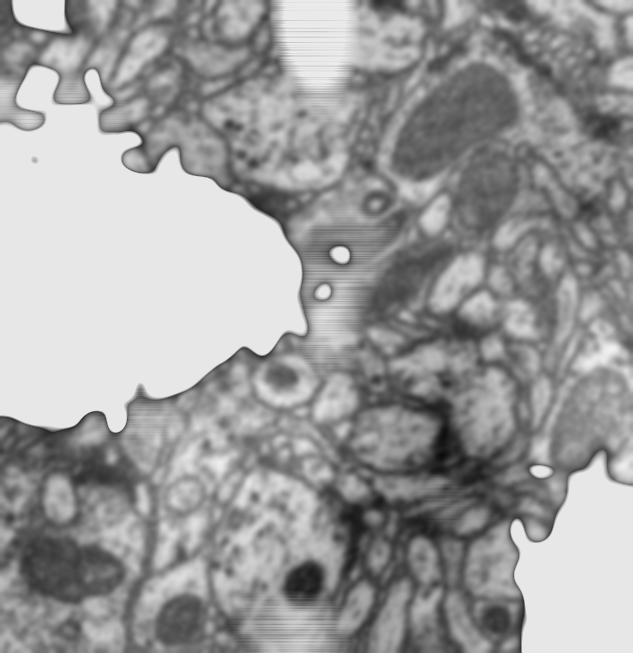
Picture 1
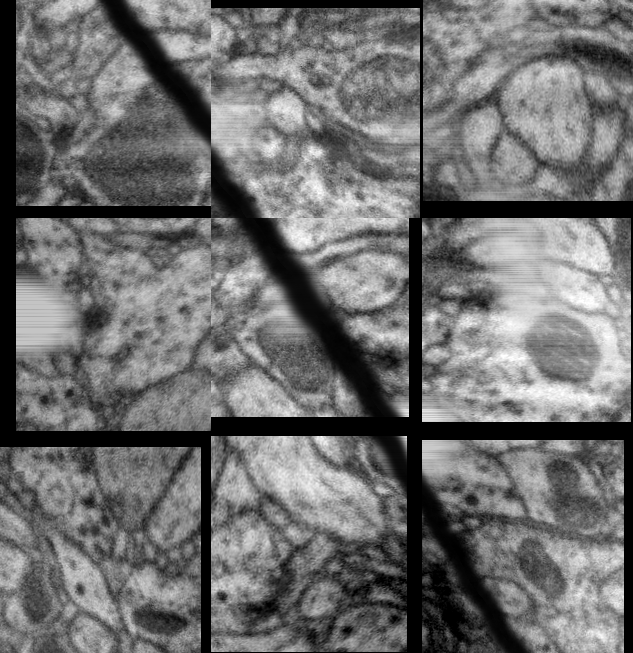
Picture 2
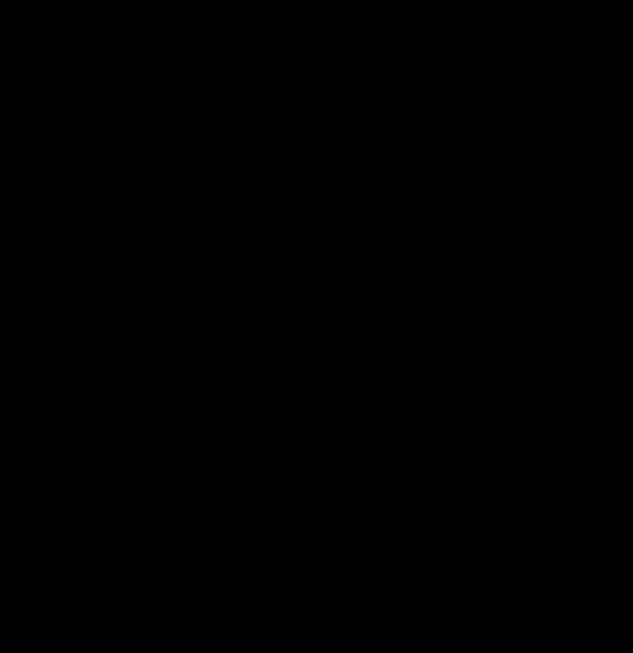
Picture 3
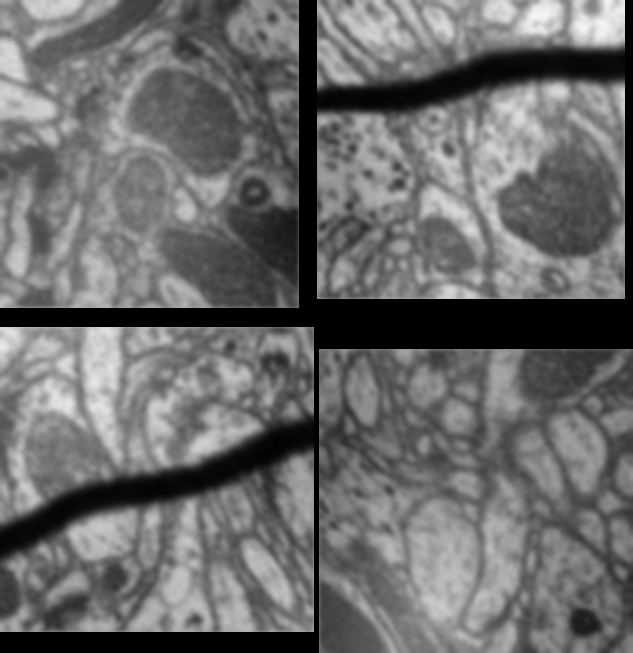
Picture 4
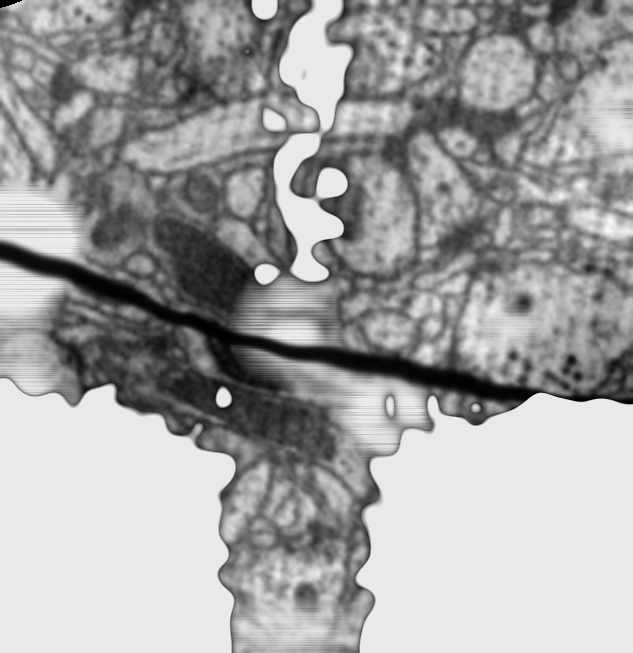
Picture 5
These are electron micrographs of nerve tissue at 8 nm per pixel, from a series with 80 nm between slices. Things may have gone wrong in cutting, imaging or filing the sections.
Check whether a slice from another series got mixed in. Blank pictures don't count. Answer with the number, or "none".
none

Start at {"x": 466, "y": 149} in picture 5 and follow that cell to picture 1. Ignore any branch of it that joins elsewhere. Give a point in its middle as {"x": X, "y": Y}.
{"x": 475, "y": 519}

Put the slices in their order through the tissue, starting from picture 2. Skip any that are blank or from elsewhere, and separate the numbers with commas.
2, 1, 4, 5

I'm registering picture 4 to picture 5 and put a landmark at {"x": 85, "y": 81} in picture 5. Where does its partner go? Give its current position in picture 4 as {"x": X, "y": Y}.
{"x": 4, "y": 199}

